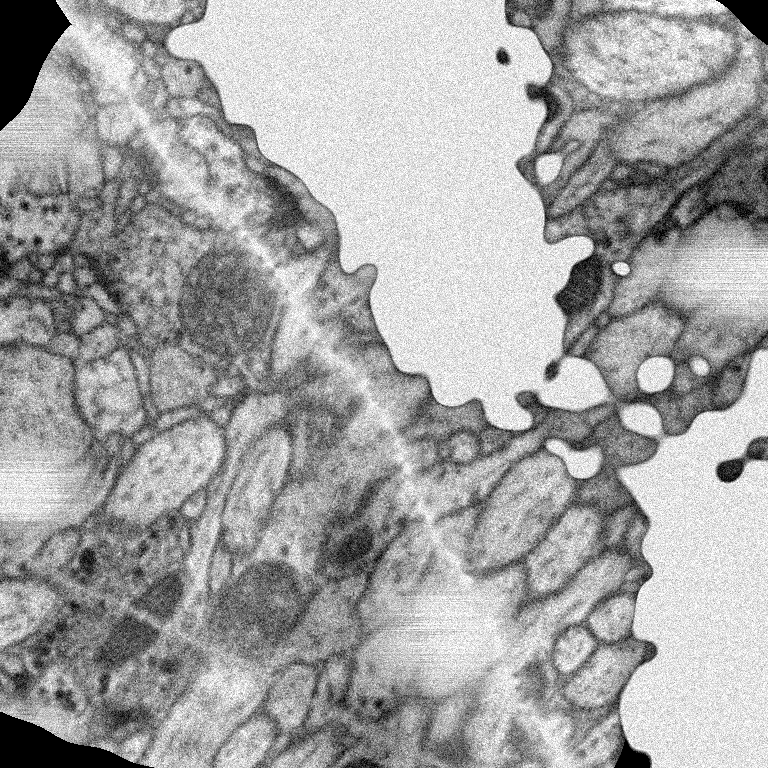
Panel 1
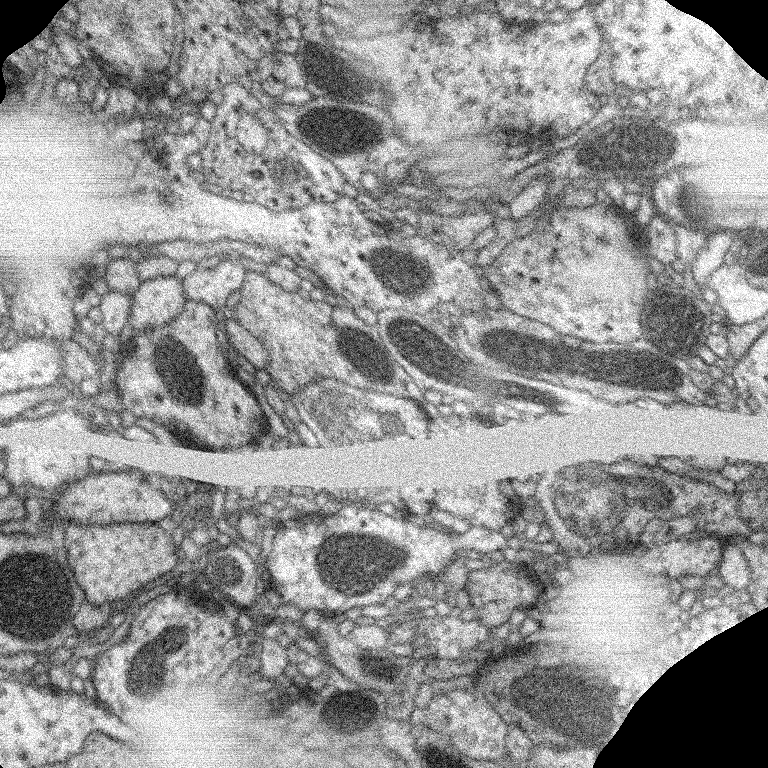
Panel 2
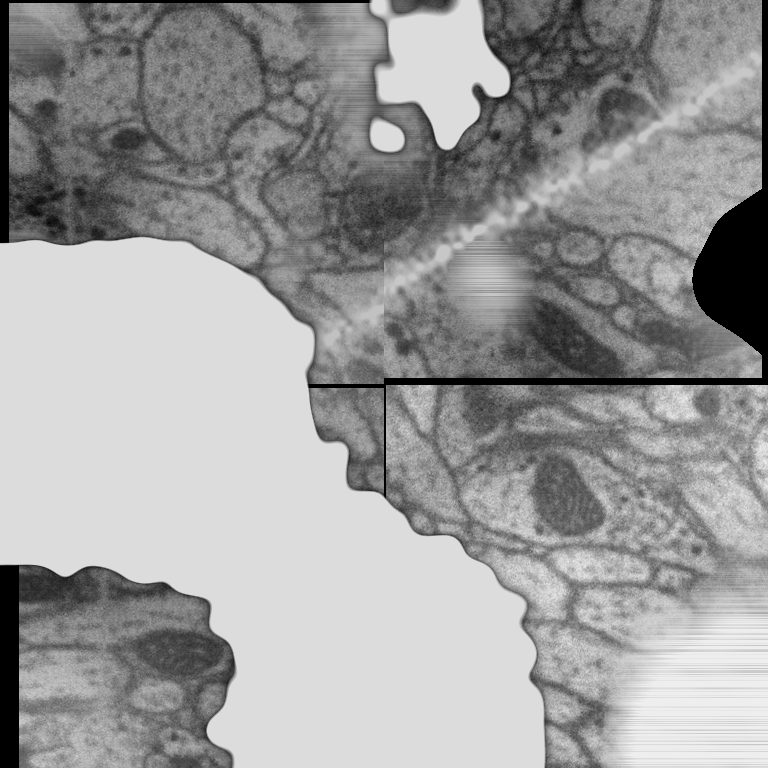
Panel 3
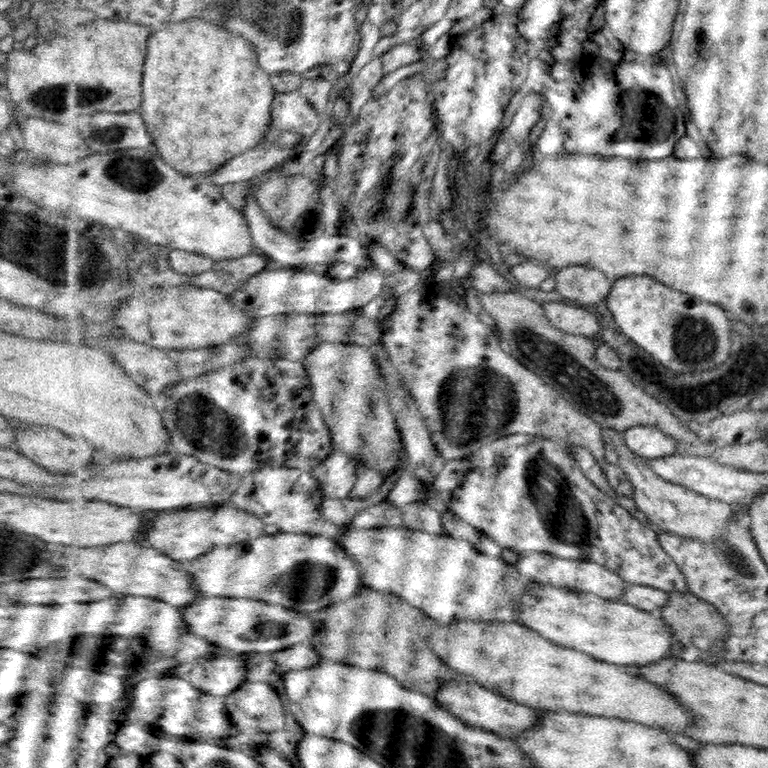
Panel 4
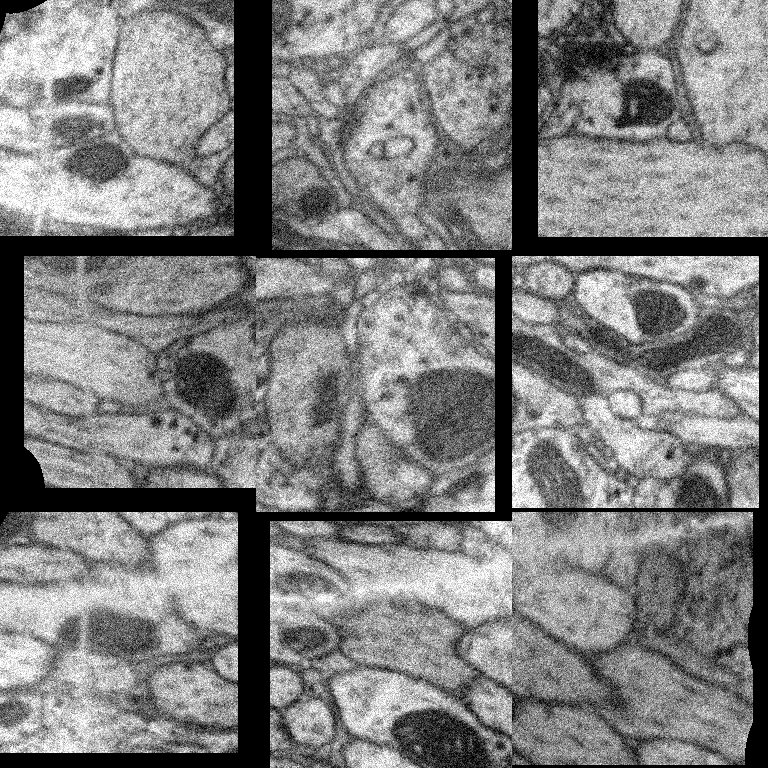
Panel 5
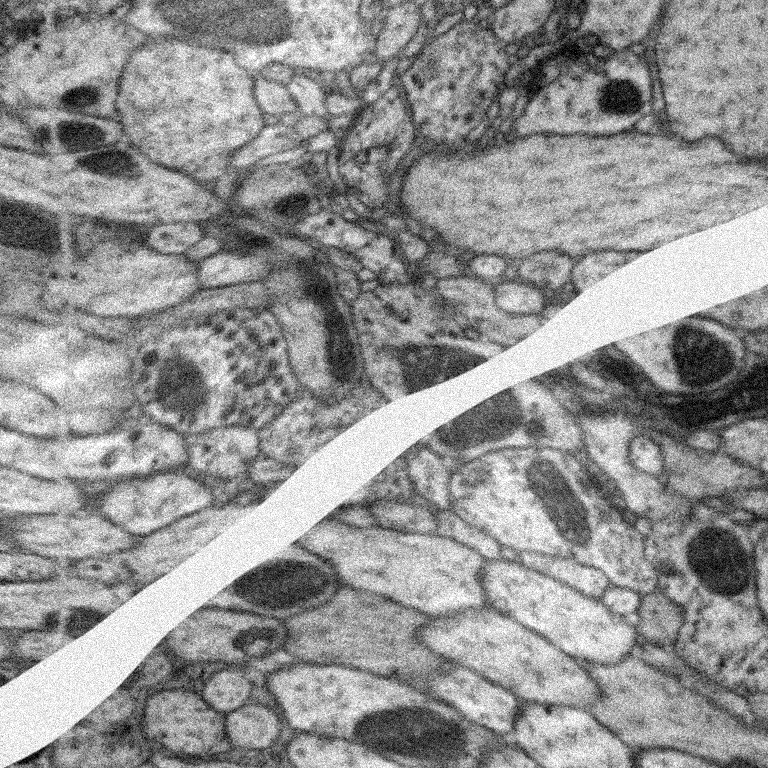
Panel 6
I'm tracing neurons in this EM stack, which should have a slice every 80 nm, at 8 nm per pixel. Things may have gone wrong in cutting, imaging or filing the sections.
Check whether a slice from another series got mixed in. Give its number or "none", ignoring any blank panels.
2

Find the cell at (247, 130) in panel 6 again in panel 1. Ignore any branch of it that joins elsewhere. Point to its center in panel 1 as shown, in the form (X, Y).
(17, 405)

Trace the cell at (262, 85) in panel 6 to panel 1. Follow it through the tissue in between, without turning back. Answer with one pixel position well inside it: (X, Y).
(98, 342)

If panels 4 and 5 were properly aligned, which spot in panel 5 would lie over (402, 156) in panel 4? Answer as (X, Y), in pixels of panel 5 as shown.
(405, 145)

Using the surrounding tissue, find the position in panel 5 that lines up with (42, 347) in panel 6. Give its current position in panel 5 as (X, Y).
(57, 344)

